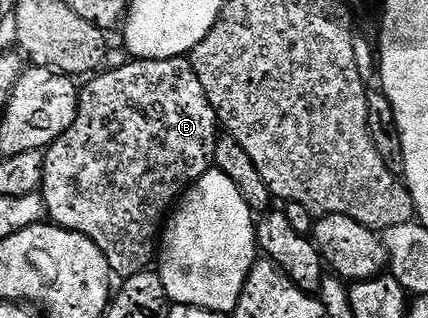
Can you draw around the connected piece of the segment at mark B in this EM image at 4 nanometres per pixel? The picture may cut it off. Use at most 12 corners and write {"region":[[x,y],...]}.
{"region":[[189,59],[81,86],[49,220],[147,272],[220,122]]}

